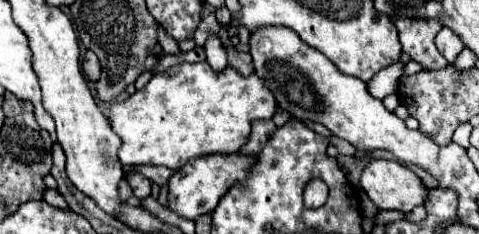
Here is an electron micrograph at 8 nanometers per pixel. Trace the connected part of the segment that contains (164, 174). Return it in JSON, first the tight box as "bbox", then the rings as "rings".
{"bbox":[123,165,174,186],"rings":[[[138,165],[123,167],[125,176],[133,170],[143,174],[146,178],[149,178],[159,186],[167,184],[169,178],[174,174],[173,170],[164,166]]]}

